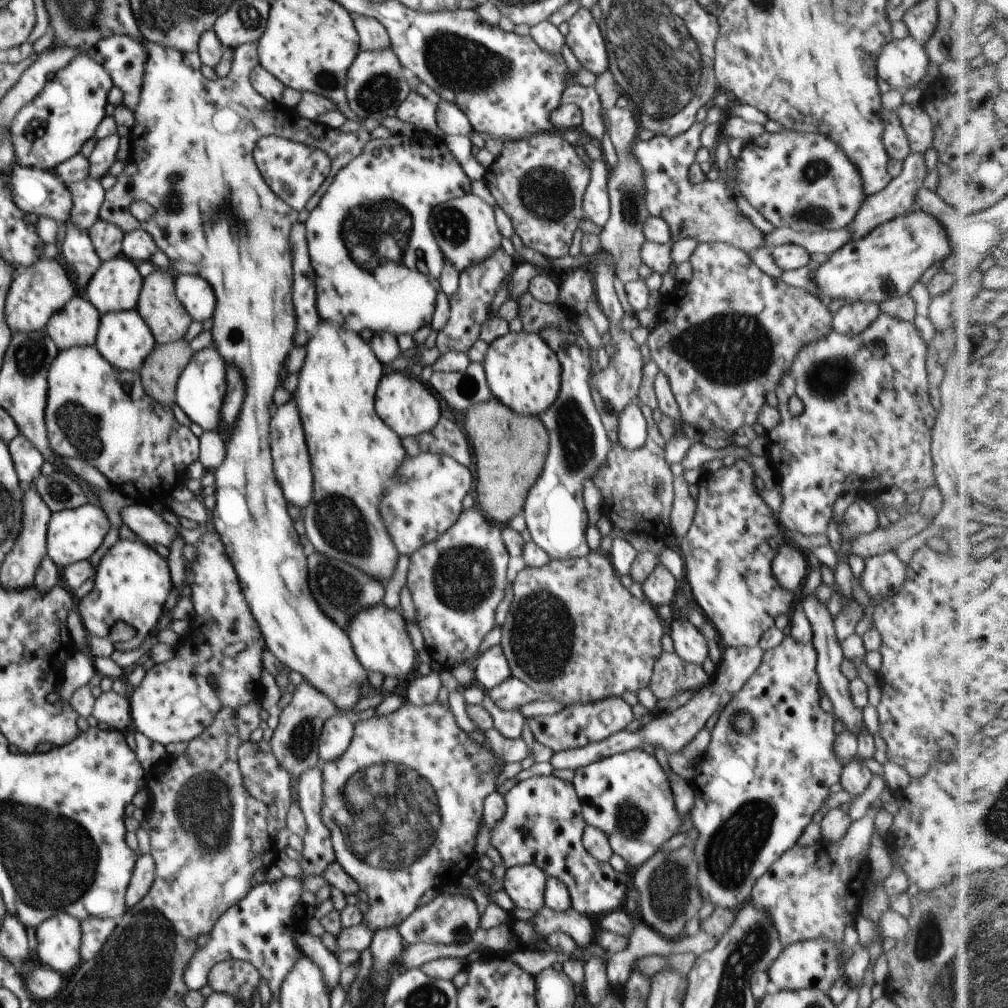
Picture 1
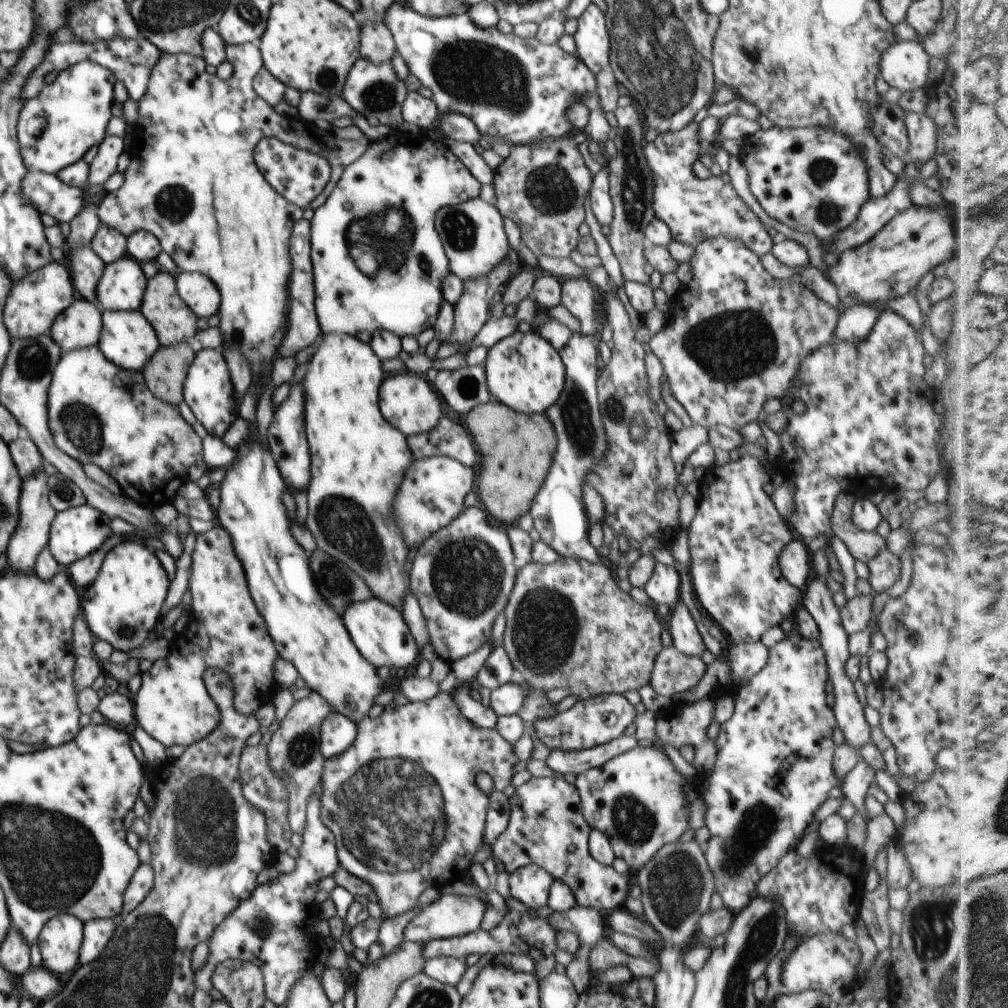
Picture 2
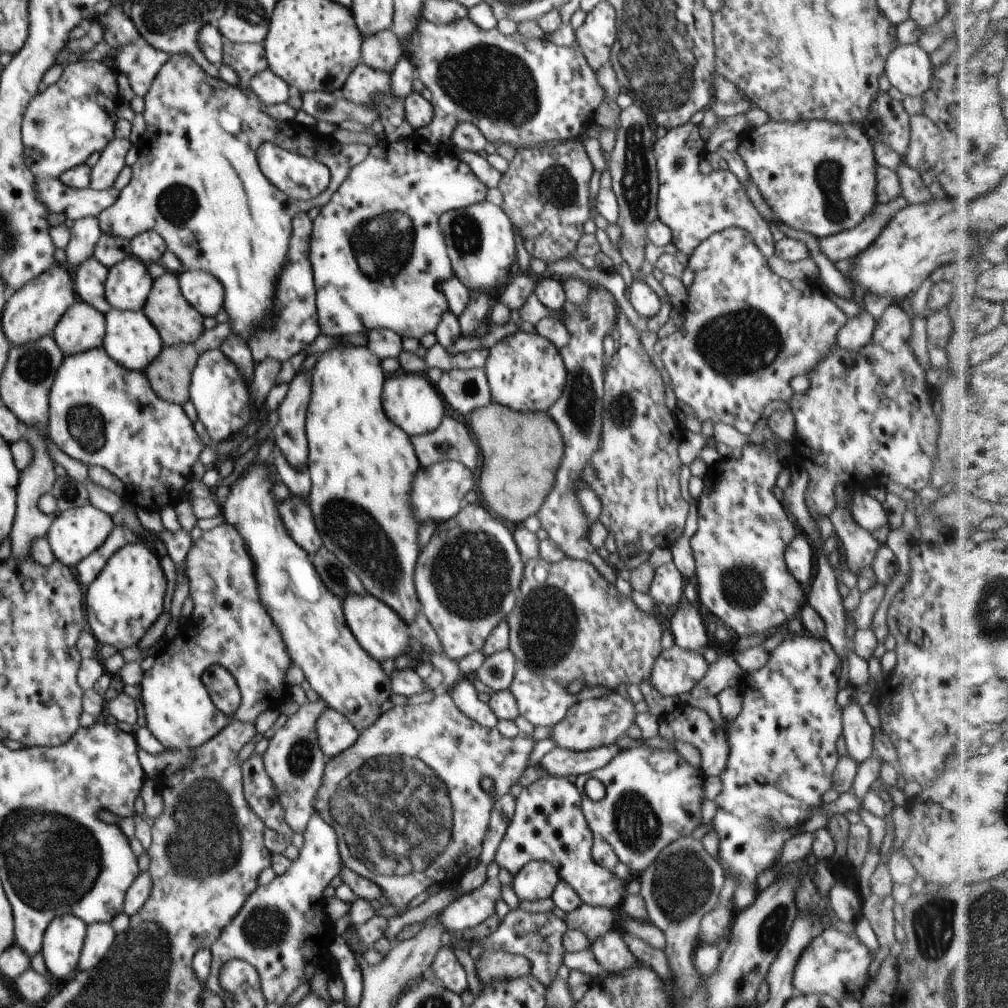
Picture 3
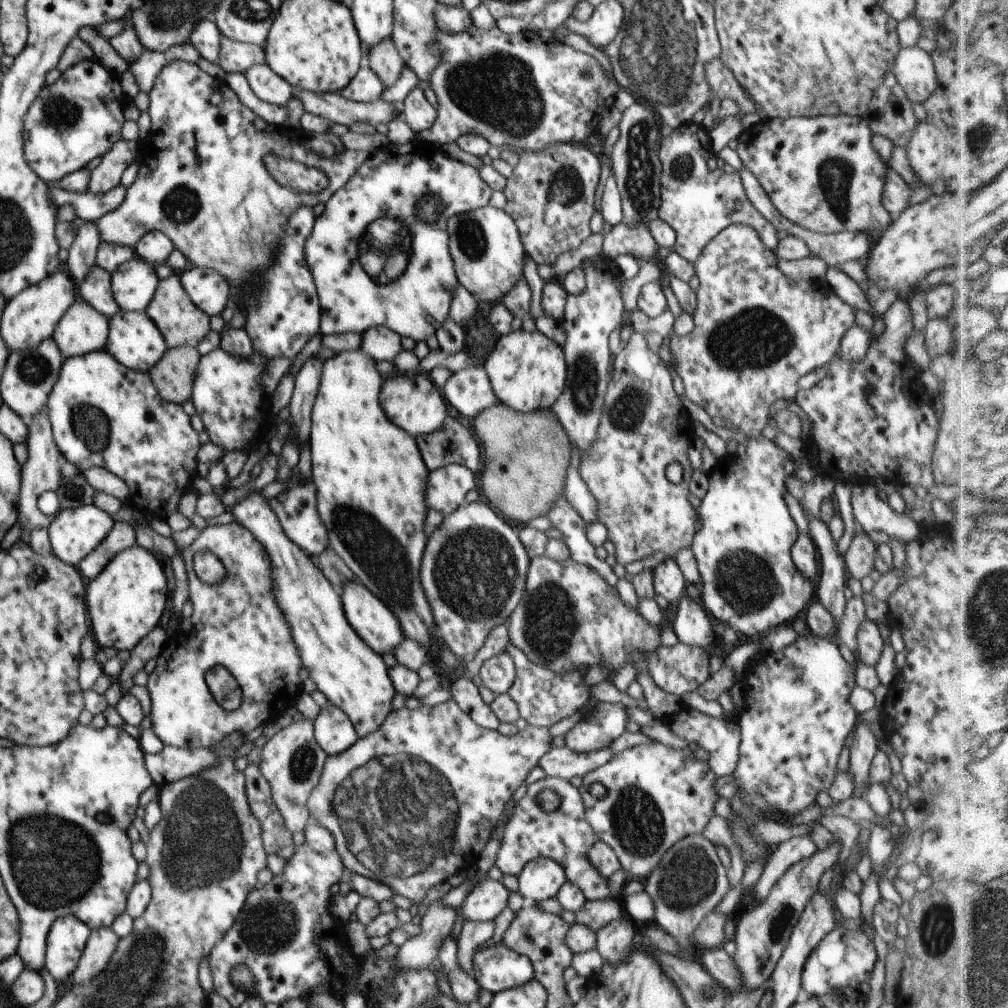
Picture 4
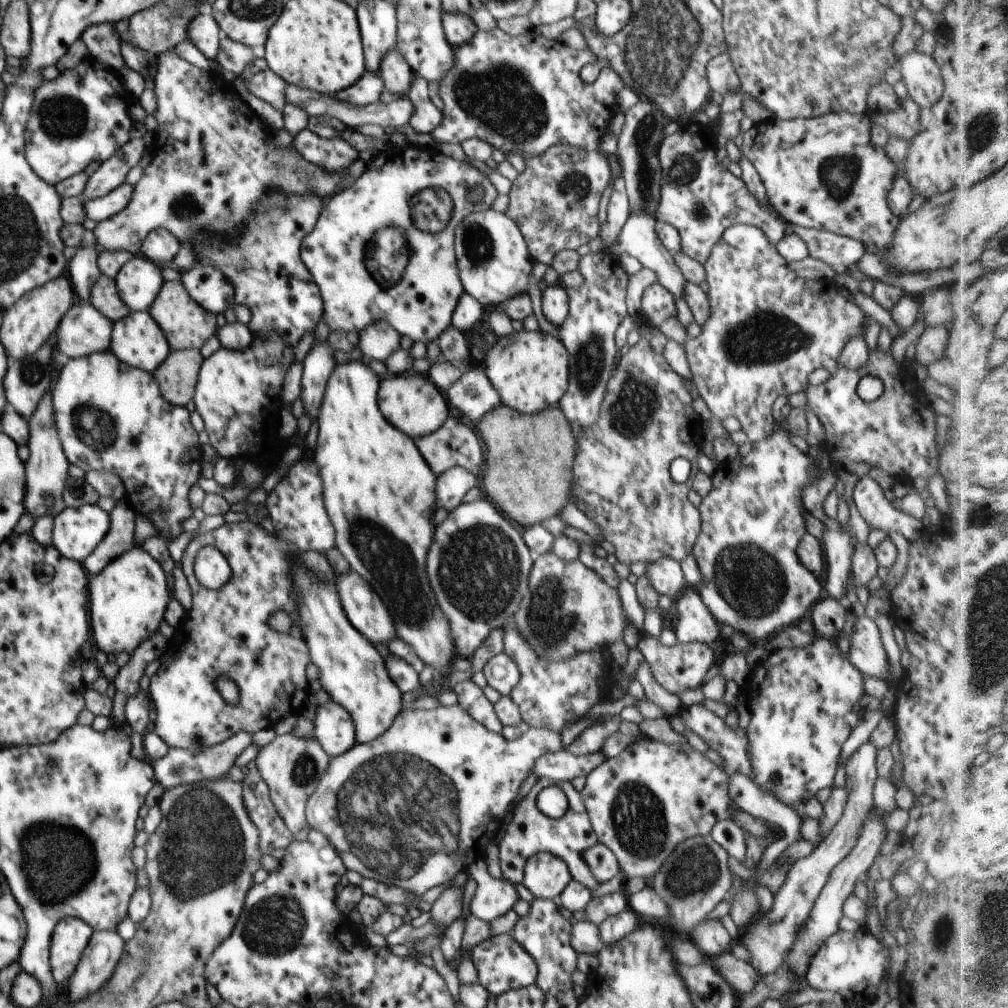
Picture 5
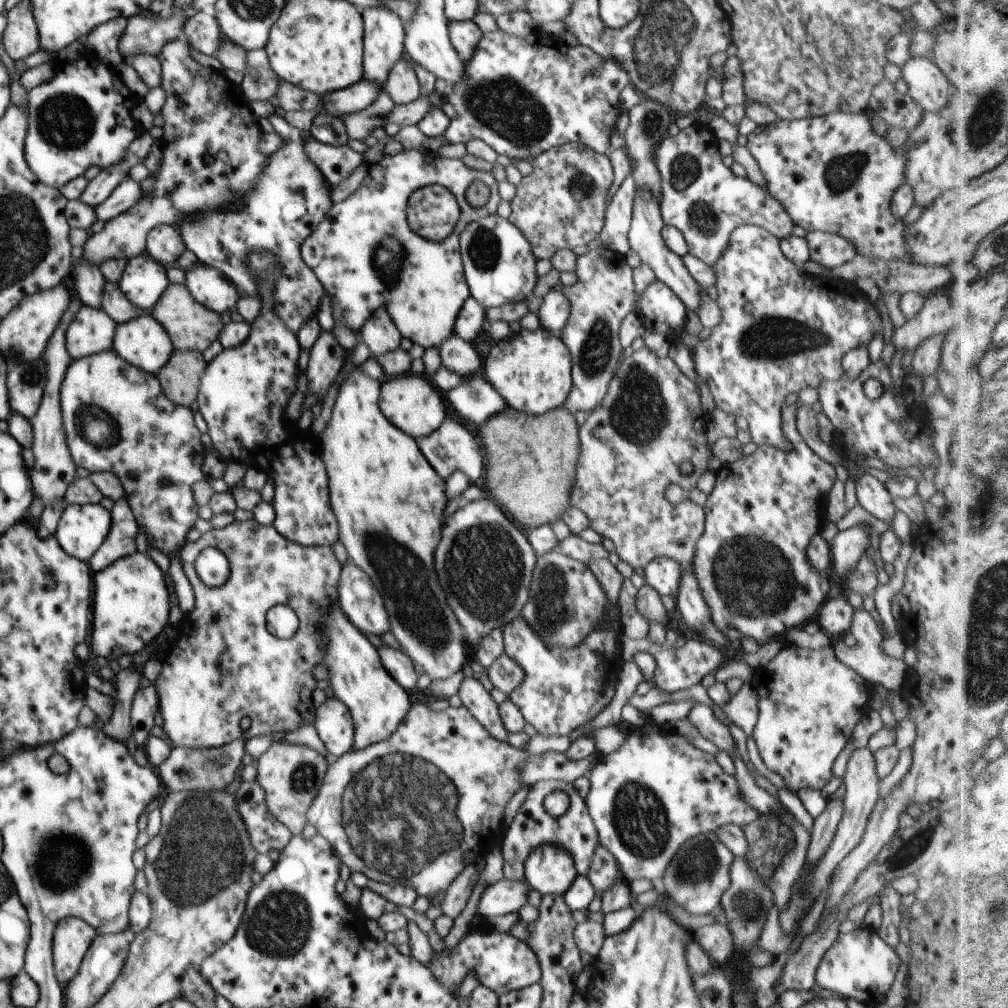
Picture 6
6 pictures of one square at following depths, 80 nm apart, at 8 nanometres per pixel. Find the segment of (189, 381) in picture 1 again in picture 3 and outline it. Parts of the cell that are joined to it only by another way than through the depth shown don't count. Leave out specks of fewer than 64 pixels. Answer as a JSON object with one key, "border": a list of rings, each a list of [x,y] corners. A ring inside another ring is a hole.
{"border":[[[210,349],[199,355],[191,374],[189,400],[214,444],[238,434],[250,422],[249,383],[239,368],[220,349]]]}

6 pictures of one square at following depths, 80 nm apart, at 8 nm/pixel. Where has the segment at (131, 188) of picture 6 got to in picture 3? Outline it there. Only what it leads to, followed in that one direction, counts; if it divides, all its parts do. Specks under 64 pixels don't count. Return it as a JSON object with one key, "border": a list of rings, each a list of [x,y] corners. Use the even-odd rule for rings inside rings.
{"border":[[[36,177],[35,181],[35,193],[49,212],[66,214],[70,220],[97,217],[103,210],[112,206],[121,193],[114,187],[103,191],[95,191],[90,187],[73,189],[53,178]]]}

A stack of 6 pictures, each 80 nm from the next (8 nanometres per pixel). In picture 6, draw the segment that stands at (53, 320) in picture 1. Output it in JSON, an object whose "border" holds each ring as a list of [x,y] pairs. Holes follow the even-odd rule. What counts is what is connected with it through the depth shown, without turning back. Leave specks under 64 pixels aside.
{"border":[[[82,306],[66,331],[66,348],[72,359],[113,350],[117,322],[102,309]]]}

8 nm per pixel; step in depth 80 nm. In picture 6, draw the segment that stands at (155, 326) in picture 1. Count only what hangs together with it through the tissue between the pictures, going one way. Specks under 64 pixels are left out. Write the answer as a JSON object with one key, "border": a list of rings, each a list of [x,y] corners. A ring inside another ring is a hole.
{"border":[[[170,283],[158,302],[151,309],[151,315],[164,327],[173,342],[173,348],[179,351],[198,351],[203,353],[225,325],[220,314],[201,305],[188,290],[185,283]]]}

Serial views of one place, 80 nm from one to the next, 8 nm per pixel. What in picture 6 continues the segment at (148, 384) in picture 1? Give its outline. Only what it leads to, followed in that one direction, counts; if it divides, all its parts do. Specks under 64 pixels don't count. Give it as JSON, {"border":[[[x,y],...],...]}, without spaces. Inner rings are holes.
{"border":[[[175,349],[169,361],[156,374],[164,394],[176,406],[192,406],[197,400],[200,377],[206,365],[203,353]]]}

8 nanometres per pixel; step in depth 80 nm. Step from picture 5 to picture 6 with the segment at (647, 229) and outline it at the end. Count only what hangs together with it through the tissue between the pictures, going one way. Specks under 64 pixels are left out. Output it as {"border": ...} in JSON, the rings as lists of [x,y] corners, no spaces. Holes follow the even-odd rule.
{"border":[[[648,187],[635,191],[635,193],[633,217],[628,233],[629,245],[638,253],[641,262],[645,262],[652,268],[655,278],[669,286],[670,290],[685,304],[685,307],[696,313],[700,308],[700,292],[702,292],[703,288],[694,280],[694,277],[683,263],[682,257],[673,253],[666,246],[664,237],[661,235],[661,230],[666,224],[661,215],[660,201],[655,199]]]}

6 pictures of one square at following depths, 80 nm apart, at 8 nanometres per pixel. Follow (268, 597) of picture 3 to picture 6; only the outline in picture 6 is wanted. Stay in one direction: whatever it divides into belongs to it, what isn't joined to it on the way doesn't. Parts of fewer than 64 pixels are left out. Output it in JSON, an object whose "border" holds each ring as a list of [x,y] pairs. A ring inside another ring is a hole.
{"border":[[[338,602],[329,607],[329,614],[322,622],[321,633],[329,640],[323,660],[330,671],[329,682],[334,696],[350,709],[355,726],[351,750],[359,751],[386,740],[408,714],[412,706],[410,693],[388,674],[378,648],[349,621]]]}

